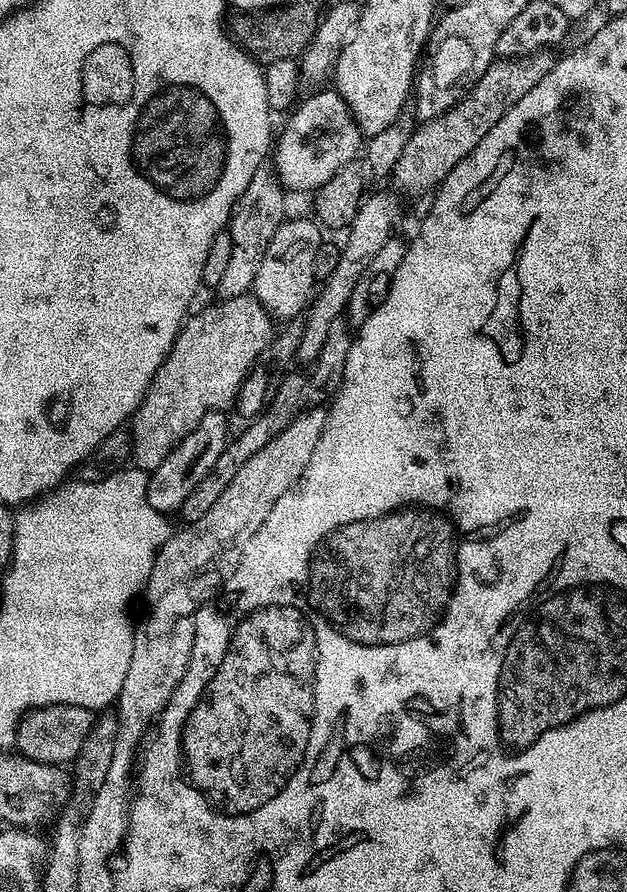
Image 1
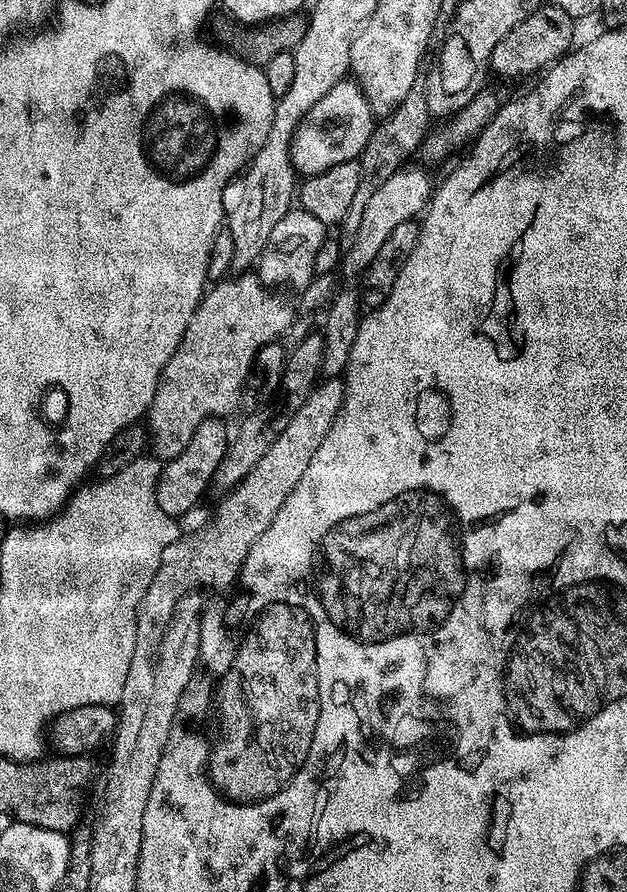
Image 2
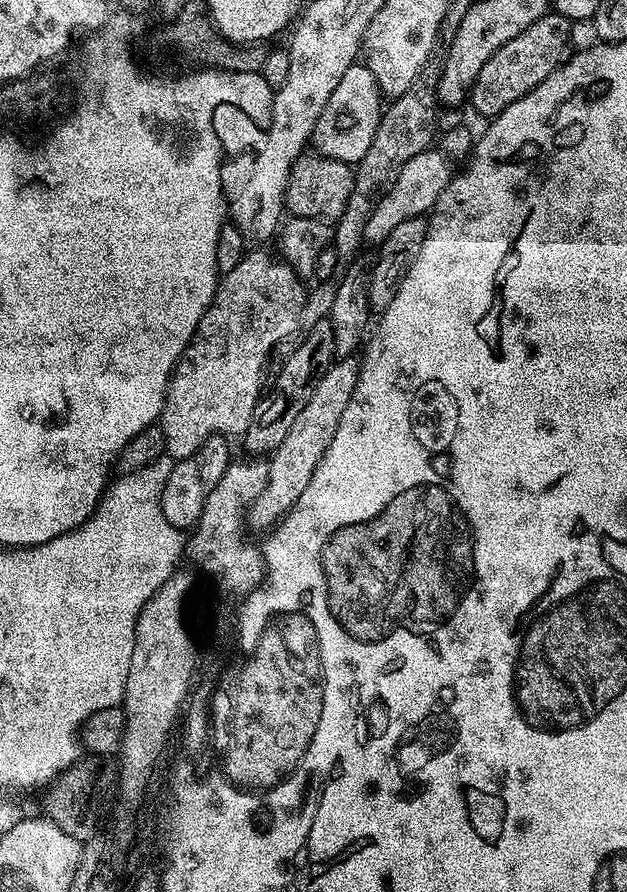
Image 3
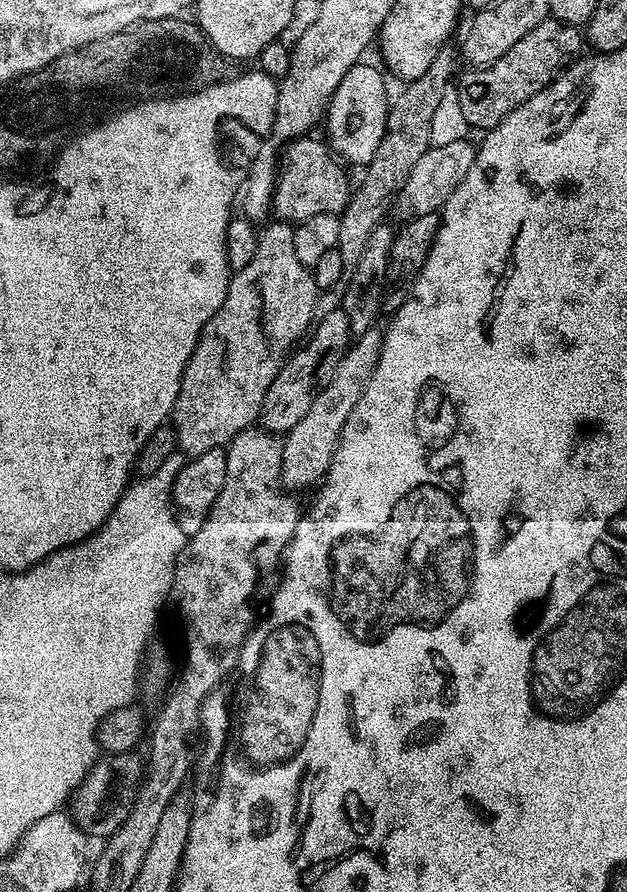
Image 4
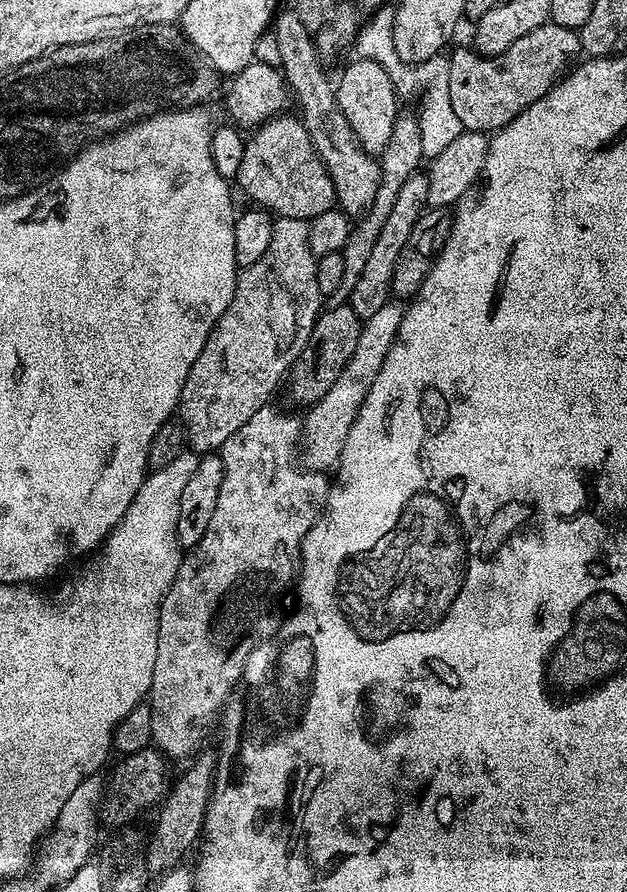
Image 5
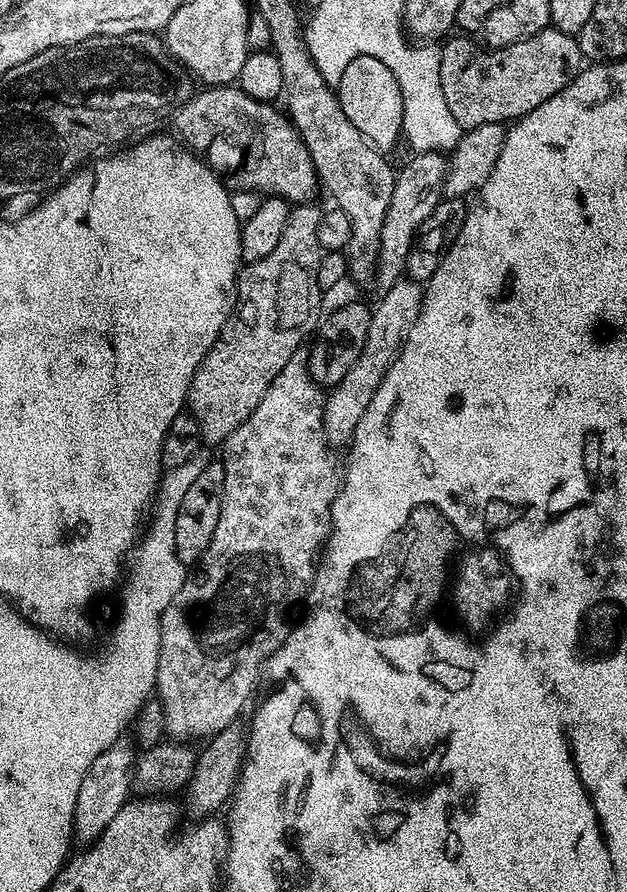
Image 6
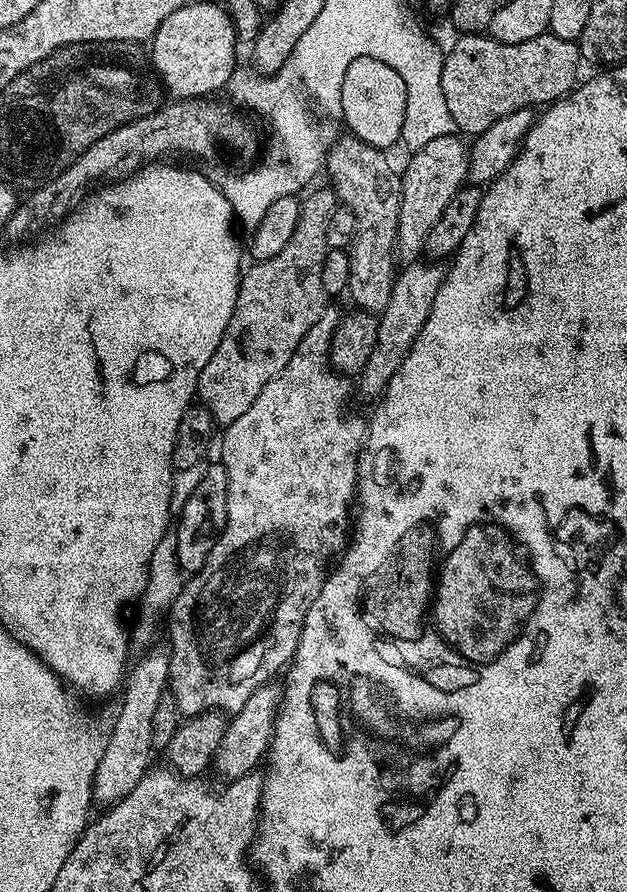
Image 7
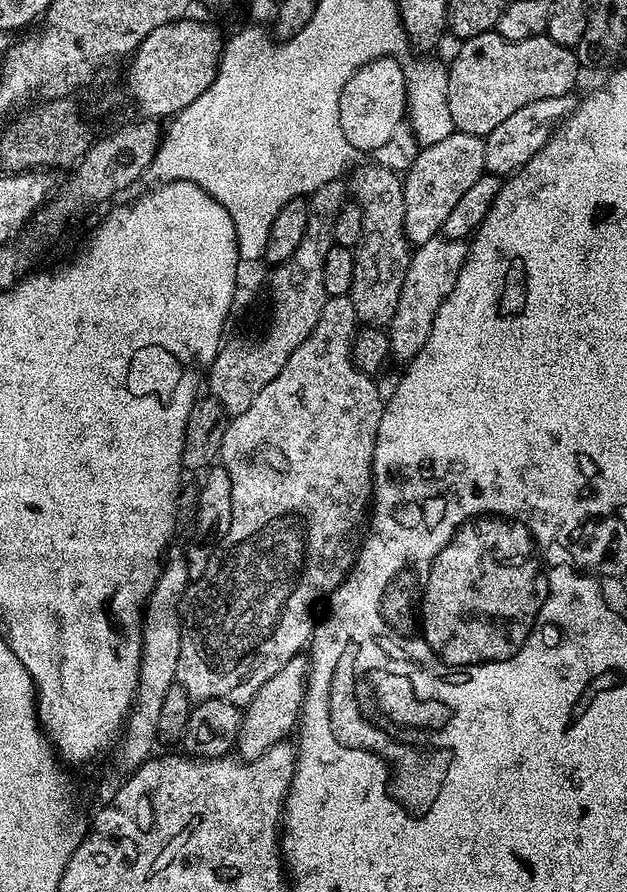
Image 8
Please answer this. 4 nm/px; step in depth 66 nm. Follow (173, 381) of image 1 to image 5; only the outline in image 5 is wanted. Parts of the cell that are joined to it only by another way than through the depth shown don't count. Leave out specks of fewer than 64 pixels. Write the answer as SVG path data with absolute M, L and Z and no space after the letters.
M279 217L274 223L274 234L270 236L270 250L266 250L266 254L262 254L262 258L258 258L258 262L254 262L254 266L243 269L237 275L234 298L227 310L222 314L222 318L218 318L214 330L210 330L210 338L206 338L206 346L202 346L202 354L198 354L198 362L194 362L194 366L190 366L190 374L186 374L186 386L182 386L178 419L184 426L186 440L190 445L191 451L197 454L212 454L222 447L226 442L226 438L230 438L230 434L234 434L234 430L240 429L241 426L246 426L246 422L250 422L250 418L254 418L257 410L265 407L271 401L268 399L275 394L276 387L279 384L281 387L282 381L292 370L292 363L302 354L302 350L314 330L314 322L322 311L322 297L318 290L318 278L316 277L318 257L310 250L310 230L308 226L309 221L302 218Z

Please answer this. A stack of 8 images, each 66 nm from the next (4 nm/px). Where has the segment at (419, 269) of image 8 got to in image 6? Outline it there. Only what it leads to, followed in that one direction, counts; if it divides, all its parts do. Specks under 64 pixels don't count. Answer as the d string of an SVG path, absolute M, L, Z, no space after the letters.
M401 278L379 299L380 301L372 308L370 330L366 334L366 346L362 346L360 360L354 366L350 366L350 374L346 374L342 382L334 385L324 402L324 437L336 450L340 450L343 444L345 447L351 441L358 422L362 422L362 414L366 414L366 406L370 406L370 398L378 394L382 378L386 378L390 366L404 347L404 339L408 337L412 323L422 310L424 288L410 279Z

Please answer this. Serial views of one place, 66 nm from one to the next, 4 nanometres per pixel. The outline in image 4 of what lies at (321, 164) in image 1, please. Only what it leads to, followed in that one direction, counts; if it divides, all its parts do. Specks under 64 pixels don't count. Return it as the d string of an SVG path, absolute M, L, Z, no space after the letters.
M361 62L346 70L346 78L338 82L338 90L334 90L326 113L327 143L333 153L349 165L350 163L360 164L359 166L369 164L386 130L390 91L388 92L388 84L384 81L385 73L379 67L376 69L374 65L368 63Z

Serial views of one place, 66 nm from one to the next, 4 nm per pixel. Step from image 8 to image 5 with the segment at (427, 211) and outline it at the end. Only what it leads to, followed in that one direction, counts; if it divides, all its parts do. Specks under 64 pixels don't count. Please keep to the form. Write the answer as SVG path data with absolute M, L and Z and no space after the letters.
M417 174L406 178L402 182L402 190L398 190L398 198L394 198L394 210L386 214L386 222L382 222L382 230L378 230L378 238L374 238L374 246L370 250L370 259L358 274L356 280L351 281L347 303L352 305L354 314L360 316L361 321L370 318L382 306L389 303L392 296L392 275L394 266L398 266L398 258L404 248L409 247L412 231L418 222L421 212L425 211L428 204L428 177Z

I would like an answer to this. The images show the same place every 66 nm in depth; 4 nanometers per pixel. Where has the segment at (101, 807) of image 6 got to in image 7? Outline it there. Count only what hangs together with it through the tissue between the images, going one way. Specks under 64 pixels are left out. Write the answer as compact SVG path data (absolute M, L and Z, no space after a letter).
M152 648L131 669L127 679L124 701L120 704L120 713L112 724L112 732L107 733L102 758L98 762L98 770L92 779L92 794L95 803L100 806L111 806L126 798L153 763L152 755L152 719L158 710L158 702L166 695L168 688L168 648Z

